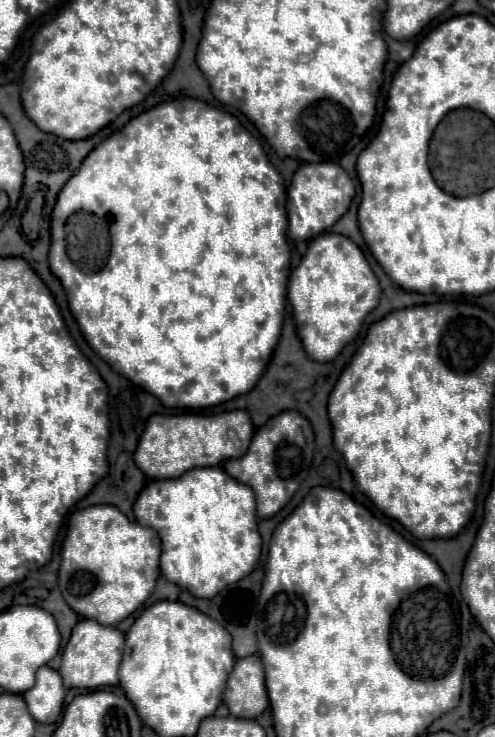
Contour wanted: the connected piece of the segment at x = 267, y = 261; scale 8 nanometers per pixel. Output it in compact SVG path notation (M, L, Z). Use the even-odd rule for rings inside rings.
M183 97L181 101L159 103L157 107L133 117L123 129L119 129L117 133L107 137L99 147L95 147L85 157L77 173L59 191L57 203L51 213L53 221L49 265L67 291L69 309L75 315L77 325L85 335L87 343L117 373L125 375L131 383L143 387L147 393L161 399L161 403L167 407L213 407L251 391L279 341L287 295L287 279L291 273L290 247L286 238L286 202L287 195L281 175L269 163L259 141L245 127L241 127L241 123L233 115L191 97ZM125 223L133 223L133 231L121 231Z

